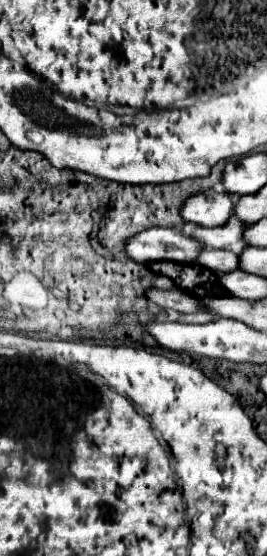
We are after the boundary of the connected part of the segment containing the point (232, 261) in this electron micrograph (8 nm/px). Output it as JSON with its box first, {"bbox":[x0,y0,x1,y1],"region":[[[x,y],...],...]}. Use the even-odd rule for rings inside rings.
{"bbox":[196,248,238,276],"region":[[[202,248],[198,258],[196,258],[196,264],[204,266],[210,272],[220,276],[220,272],[236,270],[236,260],[238,260],[238,256],[232,254],[232,252],[220,252],[220,250],[212,250],[212,248]]]}

